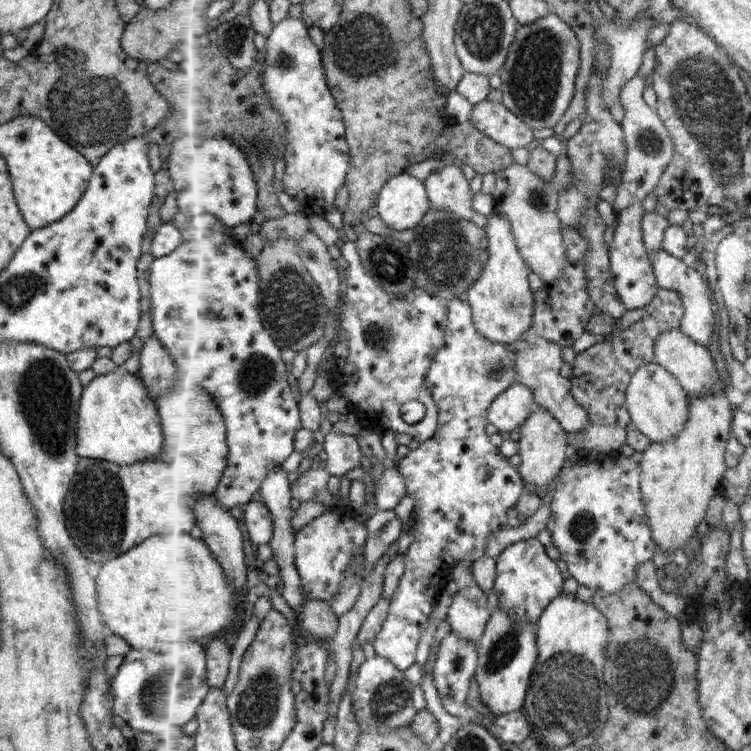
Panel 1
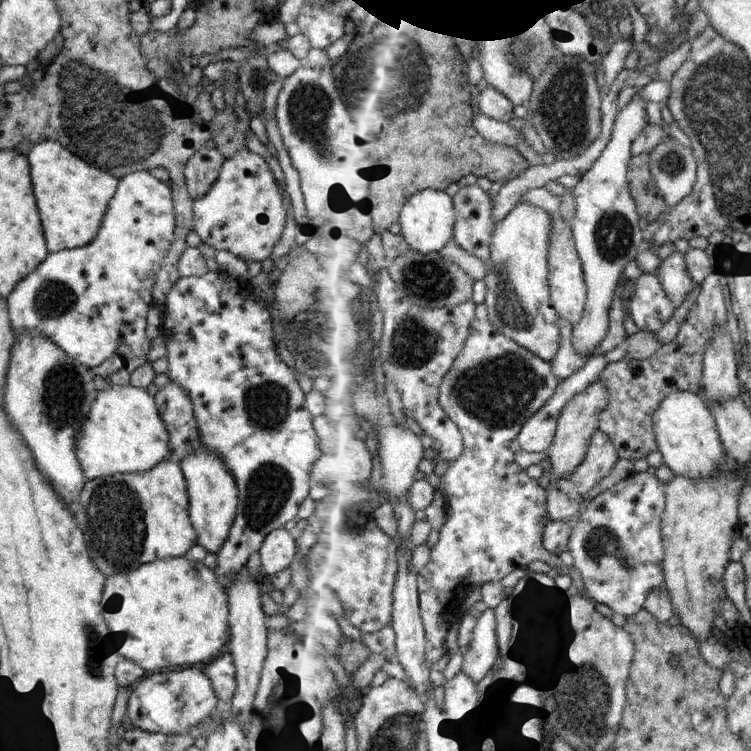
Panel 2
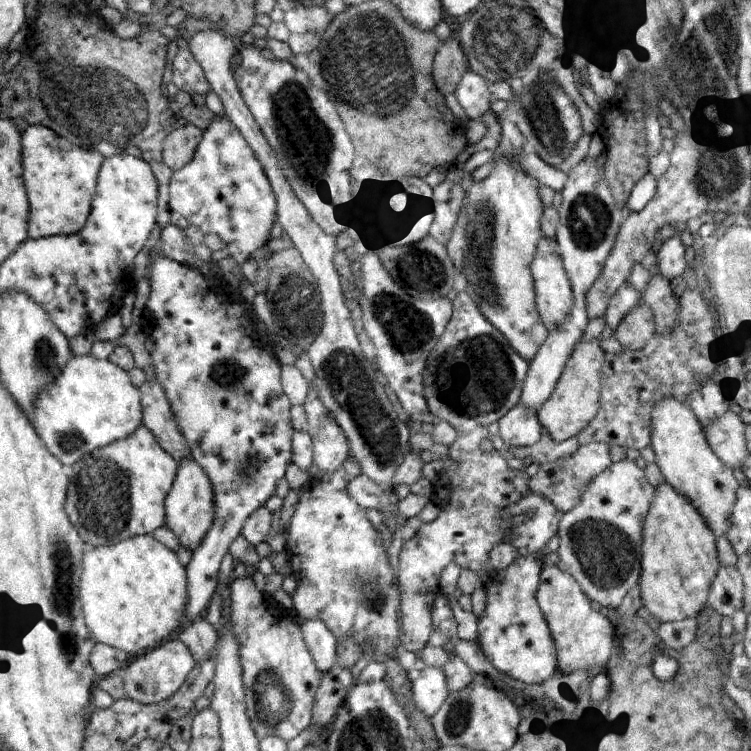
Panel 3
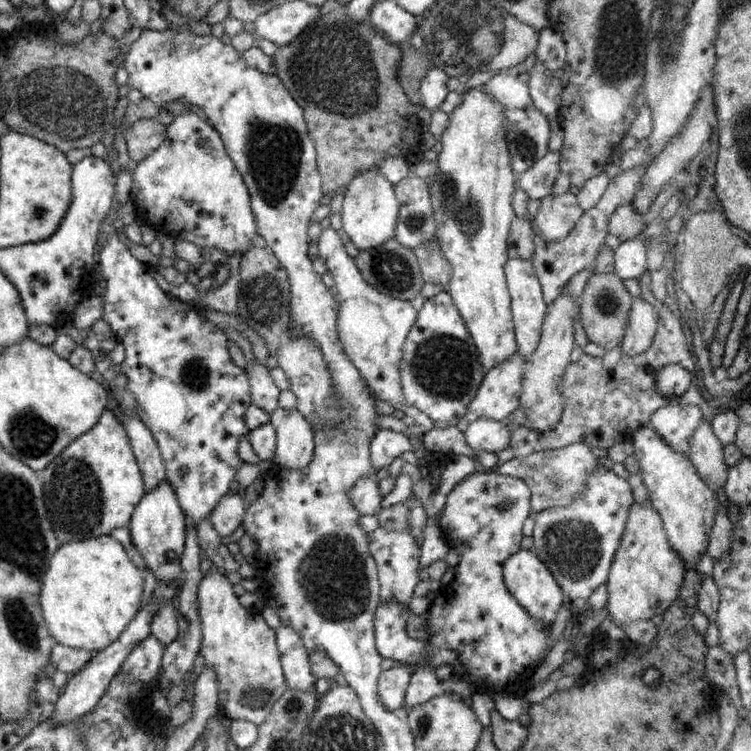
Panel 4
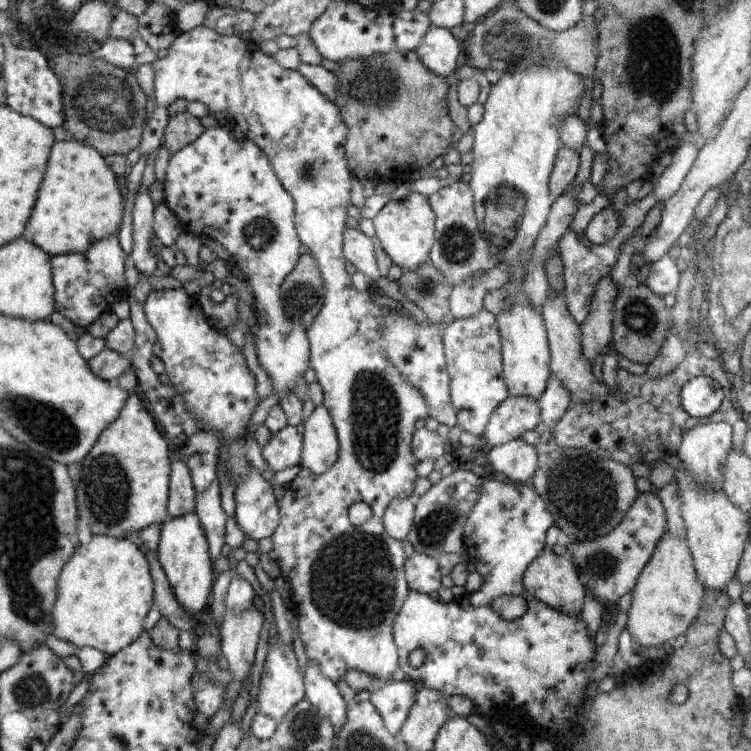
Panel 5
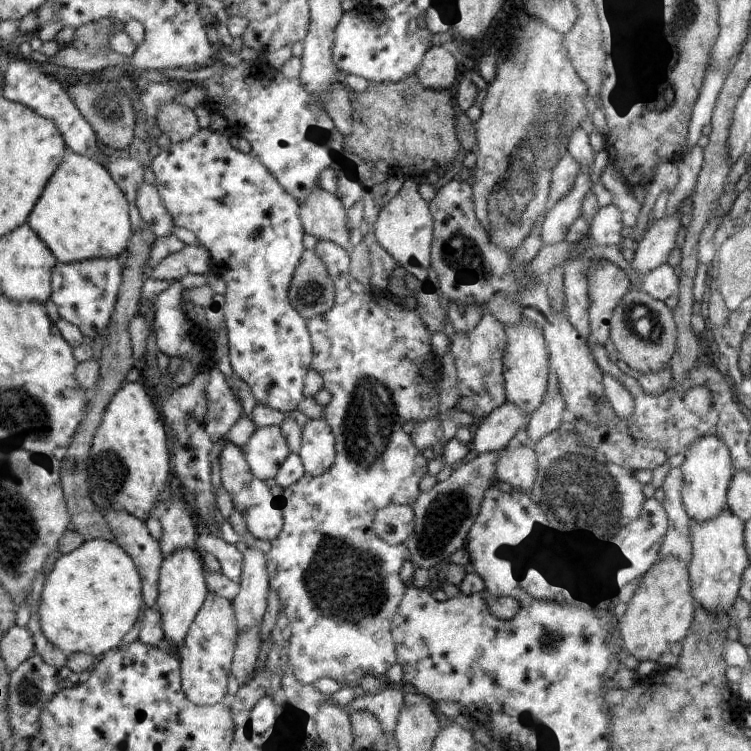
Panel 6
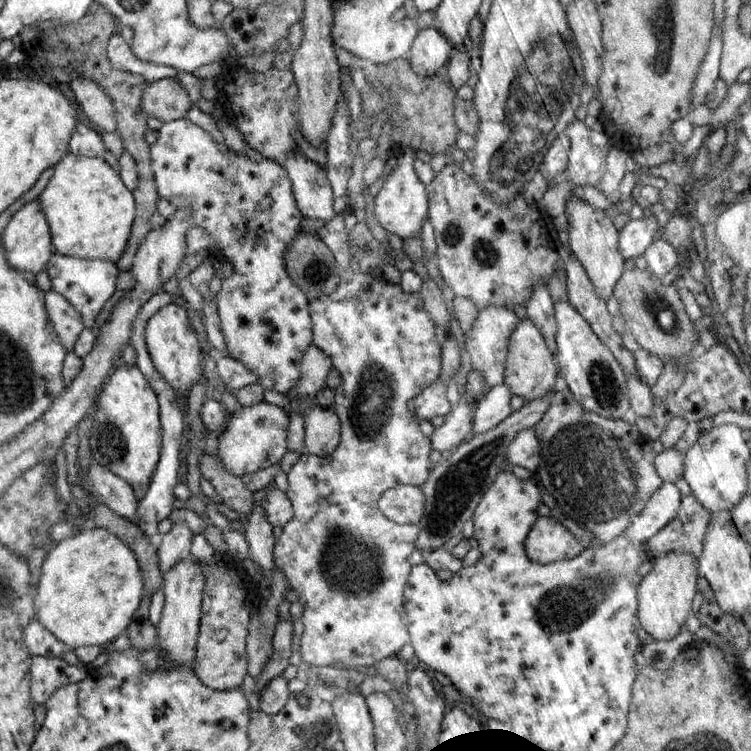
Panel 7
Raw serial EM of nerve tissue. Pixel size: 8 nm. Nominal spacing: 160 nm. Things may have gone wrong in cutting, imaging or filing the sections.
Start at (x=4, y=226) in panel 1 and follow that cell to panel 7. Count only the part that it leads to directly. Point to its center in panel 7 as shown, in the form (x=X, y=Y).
(x=25, y=126)

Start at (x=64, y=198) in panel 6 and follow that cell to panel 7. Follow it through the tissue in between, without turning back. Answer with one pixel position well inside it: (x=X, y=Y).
(x=92, y=214)

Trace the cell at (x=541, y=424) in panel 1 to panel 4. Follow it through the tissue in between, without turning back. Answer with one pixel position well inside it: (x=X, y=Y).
(x=541, y=397)

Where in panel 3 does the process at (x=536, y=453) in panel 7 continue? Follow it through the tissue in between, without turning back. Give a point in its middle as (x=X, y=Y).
(x=520, y=427)

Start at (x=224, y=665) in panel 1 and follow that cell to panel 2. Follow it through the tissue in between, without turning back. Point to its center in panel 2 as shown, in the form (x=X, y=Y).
(x=222, y=671)

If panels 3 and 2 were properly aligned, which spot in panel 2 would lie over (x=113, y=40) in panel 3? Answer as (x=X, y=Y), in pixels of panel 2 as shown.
(x=134, y=62)

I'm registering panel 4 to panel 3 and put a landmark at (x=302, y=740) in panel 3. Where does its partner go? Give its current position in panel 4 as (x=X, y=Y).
(x=278, y=736)

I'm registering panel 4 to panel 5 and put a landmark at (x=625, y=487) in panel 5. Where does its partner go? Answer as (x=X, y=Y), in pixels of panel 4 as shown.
(x=595, y=476)

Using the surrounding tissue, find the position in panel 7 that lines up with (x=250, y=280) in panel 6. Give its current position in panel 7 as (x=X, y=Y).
(x=250, y=262)

